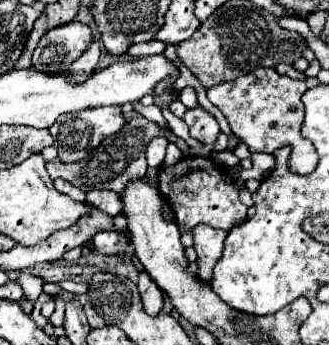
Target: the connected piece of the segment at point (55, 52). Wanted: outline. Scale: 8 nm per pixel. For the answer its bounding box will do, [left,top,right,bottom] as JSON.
[33,22,93,74]

